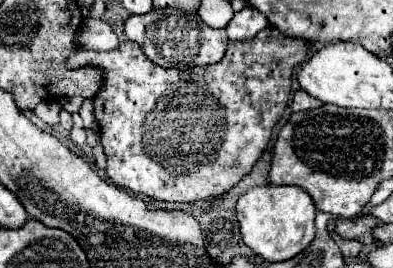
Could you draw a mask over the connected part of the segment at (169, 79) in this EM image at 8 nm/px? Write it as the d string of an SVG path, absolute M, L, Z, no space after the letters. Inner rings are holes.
M267 26L265 30L261 30L253 40L233 40L227 44L227 52L223 56L223 60L215 66L205 66L205 68L189 68L189 70L167 70L161 68L157 64L153 64L151 60L147 60L147 56L143 54L143 50L139 48L139 44L135 42L119 42L119 46L115 50L109 52L89 52L89 50L75 50L69 54L69 58L65 60L67 68L85 68L85 66L95 66L101 69L103 74L103 84L99 92L93 99L94 115L99 128L101 128L101 144L105 148L107 154L107 176L121 188L129 188L133 192L143 192L155 200L169 200L169 202L197 202L197 200L205 200L209 196L219 196L225 194L229 188L233 188L245 174L251 172L253 164L261 158L265 146L271 140L273 134L273 126L279 122L281 114L287 108L289 102L289 94L291 94L291 76L295 66L299 66L305 56L309 52L309 42L301 40L301 38L287 38L283 36L277 28Z

